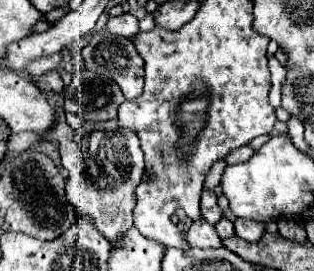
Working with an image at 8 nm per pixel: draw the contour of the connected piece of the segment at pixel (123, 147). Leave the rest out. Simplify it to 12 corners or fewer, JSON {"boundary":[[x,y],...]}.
{"boundary":[[54,120],[66,198],[114,246],[132,228],[144,174],[116,122]]}

